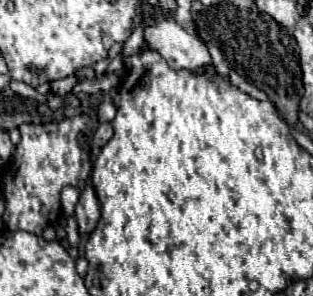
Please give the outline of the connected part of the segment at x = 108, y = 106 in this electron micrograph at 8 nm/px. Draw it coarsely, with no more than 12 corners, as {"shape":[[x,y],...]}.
{"shape":[[103,101],[97,115],[99,121],[113,121],[117,105],[113,101]]}

